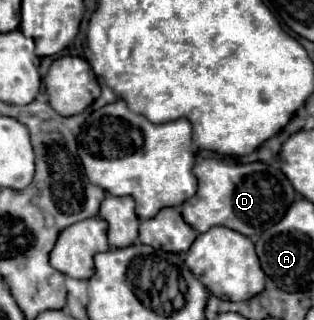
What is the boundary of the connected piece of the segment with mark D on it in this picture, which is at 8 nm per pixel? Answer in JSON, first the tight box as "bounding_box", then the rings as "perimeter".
{"bounding_box":[182,159,294,237],"perimeter":[[[204,159],[194,167],[194,175],[198,179],[198,191],[182,205],[182,217],[198,233],[206,233],[210,227],[224,225],[246,237],[260,235],[276,225],[294,201],[294,191],[288,179],[264,163],[228,165],[220,159]]]}

